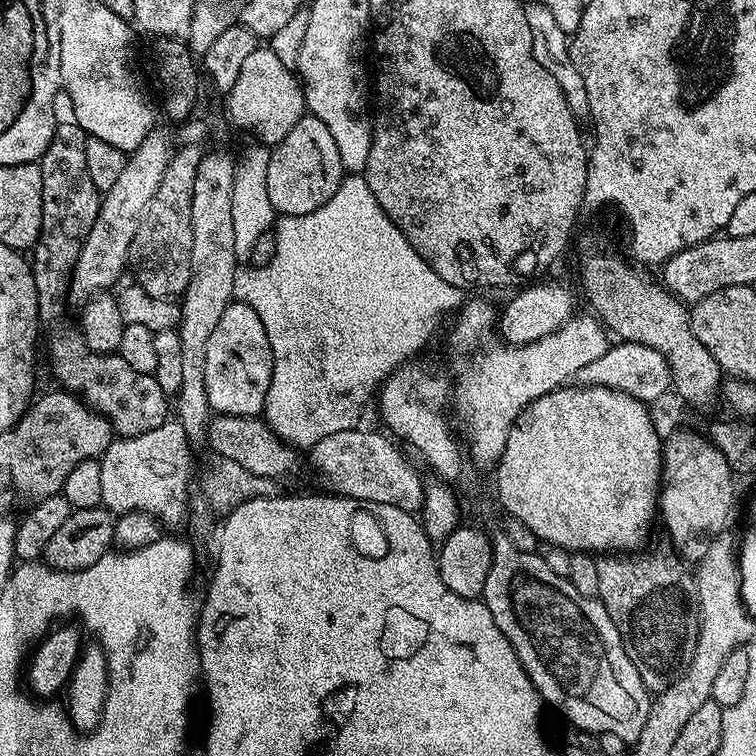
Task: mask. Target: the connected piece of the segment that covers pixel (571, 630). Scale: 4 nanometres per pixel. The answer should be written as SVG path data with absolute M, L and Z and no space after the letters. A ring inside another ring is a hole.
M496 534L491 537L492 542L492 561L490 562L490 574L486 574L486 586L484 587L484 595L482 597L484 605L490 610L490 614L494 618L494 622L504 629L504 637L510 642L510 646L514 646L514 650L518 654L518 658L522 662L522 666L526 670L529 680L535 686L536 692L540 696L541 701L545 705L548 704L552 708L557 708L570 723L573 724L573 729L581 732L590 732L593 734L605 734L609 732L612 736L617 736L620 740L628 740L635 742L638 734L642 734L642 726L646 722L646 714L648 713L648 705L650 703L650 693L645 688L642 678L638 674L638 670L634 666L634 662L630 662L630 658L624 649L624 643L620 637L618 626L610 618L610 614L604 605L600 603L597 597L582 597L575 594L569 594L573 591L572 584L568 580L567 575L555 572L546 561L536 552L527 553L513 547L509 543L509 539L501 534ZM532 616L544 616L540 620L540 633L535 636L532 633Z

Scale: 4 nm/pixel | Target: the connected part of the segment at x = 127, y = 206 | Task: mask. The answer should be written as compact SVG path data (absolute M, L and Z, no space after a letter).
M153 127L146 138L130 153L126 166L114 186L103 193L98 210L98 218L94 218L94 226L90 234L86 234L86 242L82 246L82 254L78 254L78 262L72 271L72 281L68 291L68 299L73 305L83 306L100 292L109 291L112 283L128 268L128 251L130 242L134 242L134 230L138 230L144 211L154 198L162 178L166 174L166 166L172 160L174 140L171 135Z

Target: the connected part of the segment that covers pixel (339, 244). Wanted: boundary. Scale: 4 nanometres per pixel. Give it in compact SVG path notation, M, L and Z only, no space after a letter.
M360 174L345 175L340 183L340 189L318 210L305 216L280 216L274 225L276 234L276 253L269 264L261 264L248 268L241 267L234 278L233 297L239 303L250 306L258 318L262 318L262 326L266 329L266 338L270 338L270 350L274 358L274 370L270 378L270 390L266 394L266 402L262 413L263 419L270 425L272 431L281 440L293 445L311 446L330 434L338 434L338 430L350 430L361 423L360 411L368 400L368 395L375 393L380 385L401 367L411 361L412 356L432 335L440 324L440 319L447 312L455 313L465 303L466 296L461 289L456 288L446 278L442 278L430 265L419 256L416 247L398 230L398 226L378 206L368 181Z

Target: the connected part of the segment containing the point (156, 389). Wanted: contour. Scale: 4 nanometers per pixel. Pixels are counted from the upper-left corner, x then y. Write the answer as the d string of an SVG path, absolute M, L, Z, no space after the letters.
M72 330L72 332L62 333L49 346L48 360L52 363L52 372L56 375L57 382L60 383L57 385L61 389L79 396L88 407L93 408L101 416L105 416L117 437L127 438L138 434L146 434L146 430L154 430L169 419L170 400L162 390L162 386L158 386L155 375L139 376L119 354L90 350L90 346L86 346L86 342L79 331Z

